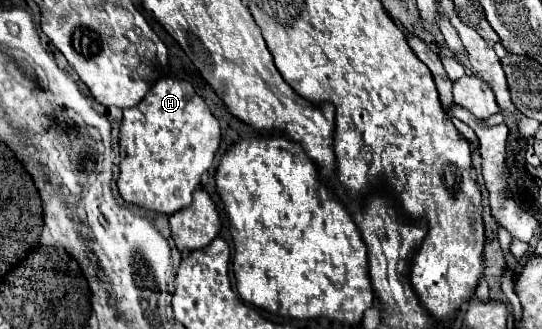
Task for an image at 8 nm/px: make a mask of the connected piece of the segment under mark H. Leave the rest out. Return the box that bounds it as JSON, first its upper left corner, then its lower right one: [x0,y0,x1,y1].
[117,79,221,215]

